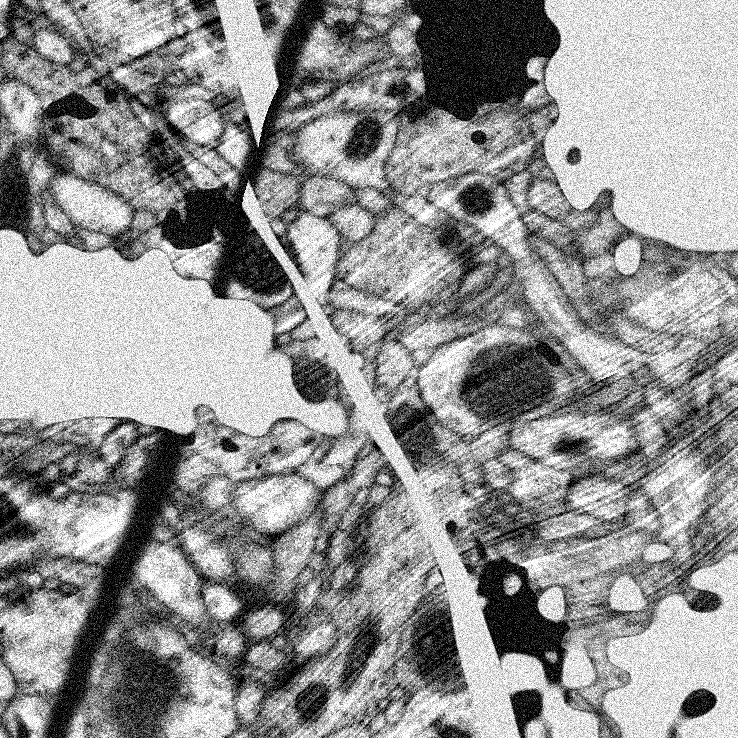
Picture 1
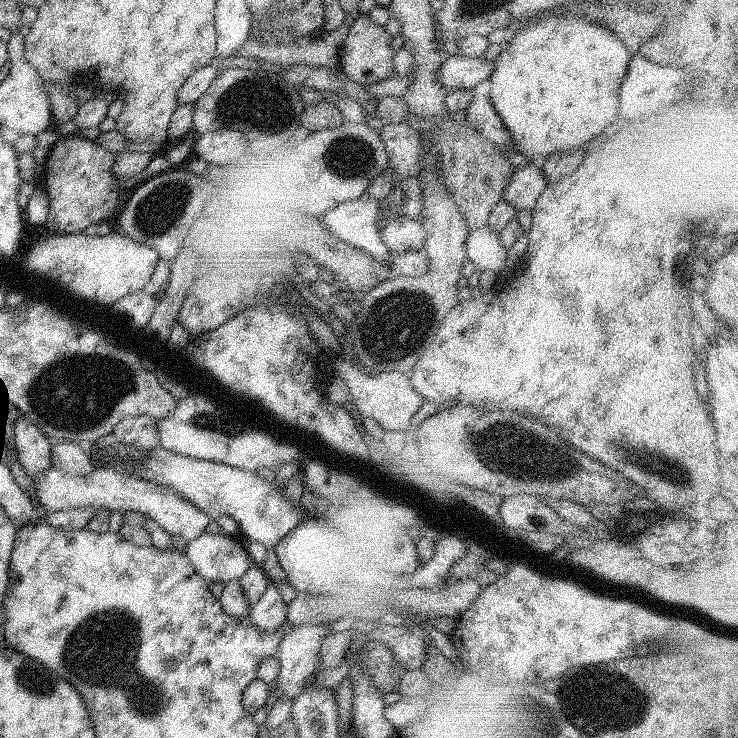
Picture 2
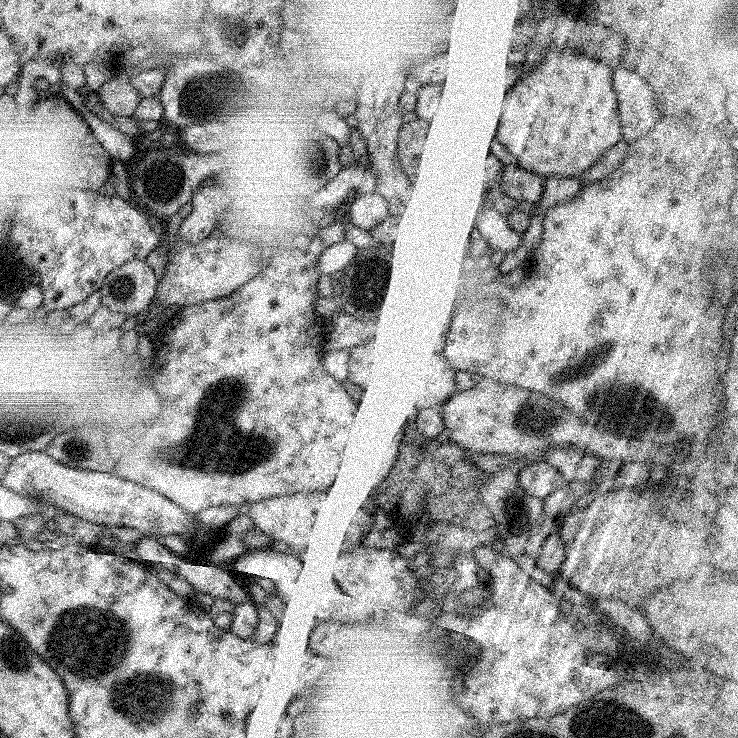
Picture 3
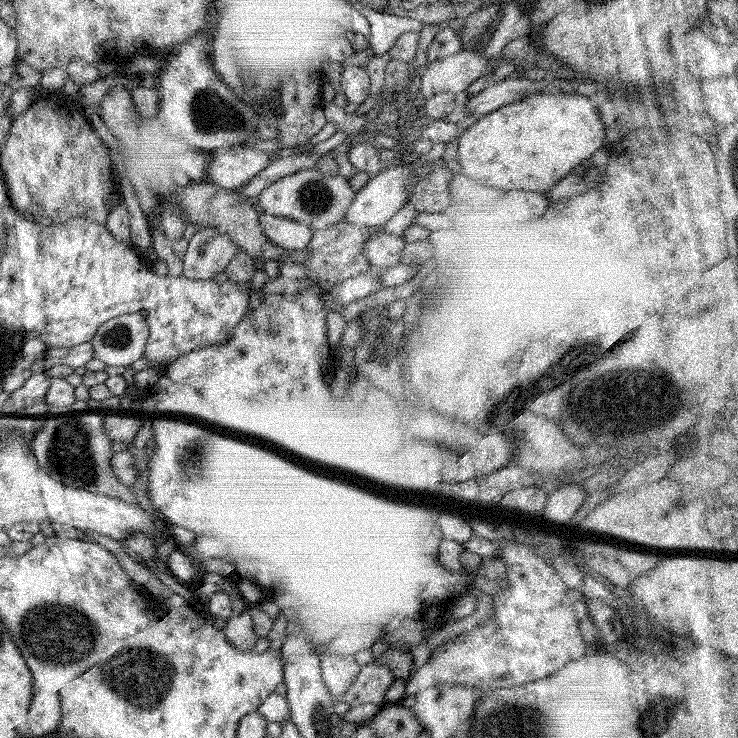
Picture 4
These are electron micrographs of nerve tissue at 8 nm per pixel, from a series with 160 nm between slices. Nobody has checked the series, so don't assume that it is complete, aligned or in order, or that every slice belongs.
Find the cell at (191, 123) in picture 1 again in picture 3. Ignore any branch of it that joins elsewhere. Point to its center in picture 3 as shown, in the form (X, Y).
(210, 138)

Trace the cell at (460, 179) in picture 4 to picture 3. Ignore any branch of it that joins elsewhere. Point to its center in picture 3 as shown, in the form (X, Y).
(523, 186)

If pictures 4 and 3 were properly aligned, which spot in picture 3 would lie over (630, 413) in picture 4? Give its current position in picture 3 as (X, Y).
(626, 417)

